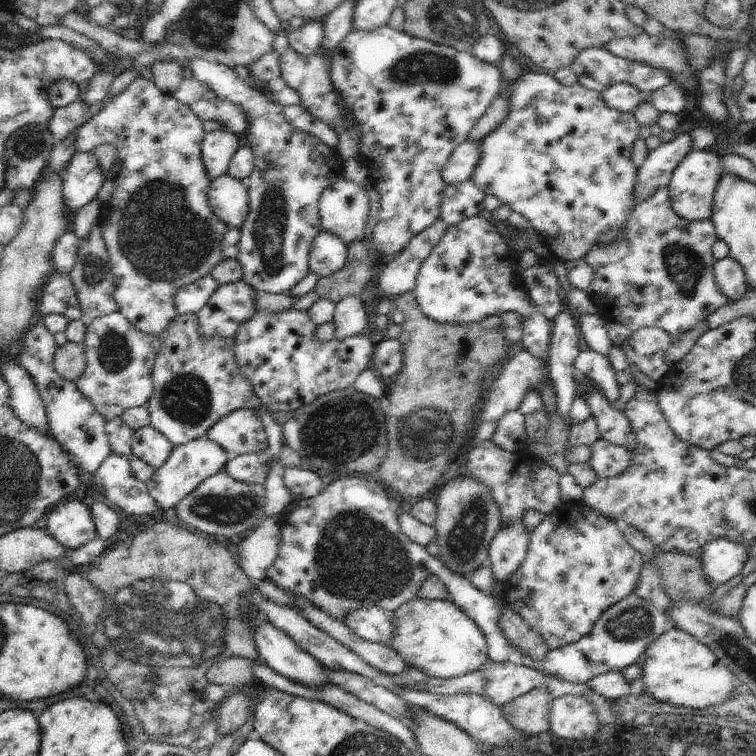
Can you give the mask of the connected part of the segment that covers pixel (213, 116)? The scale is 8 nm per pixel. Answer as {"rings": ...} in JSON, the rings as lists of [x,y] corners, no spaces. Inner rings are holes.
{"rings":[[[202,99],[195,102],[190,108],[202,122],[215,120],[224,128],[230,128],[234,134],[242,134],[250,122],[247,112],[232,101]]]}

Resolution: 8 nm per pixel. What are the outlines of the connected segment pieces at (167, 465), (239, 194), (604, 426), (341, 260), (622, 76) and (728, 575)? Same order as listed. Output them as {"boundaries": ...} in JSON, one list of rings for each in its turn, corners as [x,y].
{"boundaries":[[[[206,436],[198,437],[185,445],[175,446],[164,464],[157,468],[145,483],[150,496],[156,501],[160,511],[176,507],[177,504],[192,492],[203,480],[222,470],[236,454],[224,450],[217,442]]],[[[227,172],[211,181],[207,201],[212,212],[230,229],[240,228],[249,213],[249,194],[245,181],[235,179]]],[[[590,389],[585,394],[585,401],[597,420],[600,439],[604,438],[613,445],[633,450],[636,445],[636,436],[623,411],[610,407],[609,400],[598,389]]],[[[322,231],[313,240],[309,254],[310,273],[329,277],[338,272],[347,262],[348,248],[337,236]]],[[[592,47],[586,49],[576,56],[570,68],[578,75],[578,83],[587,89],[599,93],[606,90],[609,86],[618,83],[628,83],[647,95],[671,82],[671,75],[665,70],[649,67],[642,64],[642,62],[636,62],[636,60],[617,57],[606,50],[606,48],[597,49],[596,47]]],[[[717,538],[705,544],[698,557],[705,579],[713,587],[726,584],[742,572],[748,558],[748,549],[749,546],[740,545],[727,538]]]]}

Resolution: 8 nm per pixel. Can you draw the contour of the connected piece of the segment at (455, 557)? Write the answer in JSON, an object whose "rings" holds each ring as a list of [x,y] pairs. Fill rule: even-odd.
{"rings":[[[472,475],[451,478],[438,494],[436,543],[440,545],[438,558],[453,573],[467,576],[489,558],[492,539],[502,528],[500,505],[494,500],[492,489]]]}

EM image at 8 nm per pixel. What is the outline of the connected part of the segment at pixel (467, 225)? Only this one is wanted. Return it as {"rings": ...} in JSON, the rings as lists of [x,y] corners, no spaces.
{"rings":[[[480,214],[449,225],[428,258],[419,268],[413,296],[423,315],[449,326],[479,323],[492,315],[516,311],[525,318],[522,344],[539,361],[549,362],[552,324],[530,300],[519,262],[525,258],[515,252],[509,240],[497,231],[497,224]]]}

